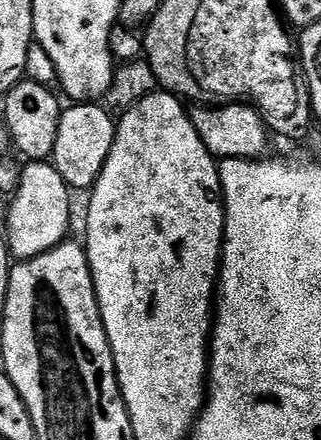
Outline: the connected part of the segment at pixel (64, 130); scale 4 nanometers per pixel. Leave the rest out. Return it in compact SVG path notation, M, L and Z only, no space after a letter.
M76 101L68 106L60 113L58 137L54 141L50 162L65 185L73 192L88 193L98 181L102 165L106 165L106 157L110 157L110 149L116 136L117 120L107 107L96 101Z

